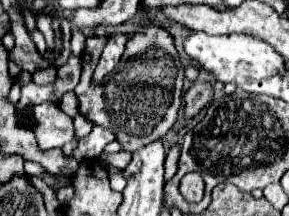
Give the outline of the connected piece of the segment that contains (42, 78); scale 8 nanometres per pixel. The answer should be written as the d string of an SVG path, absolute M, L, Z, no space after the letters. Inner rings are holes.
M49 66L49 68L43 68L43 70L37 70L33 72L33 82L35 84L47 84L47 82L53 82L55 80L55 68Z

